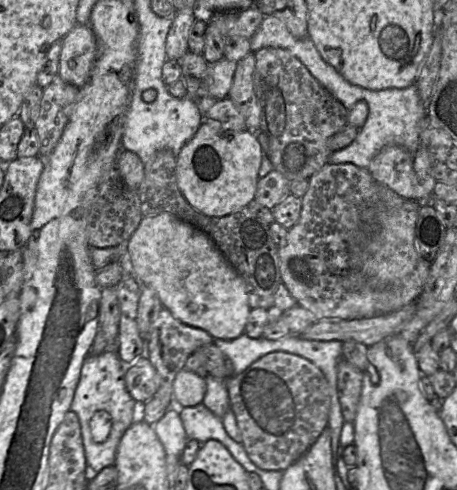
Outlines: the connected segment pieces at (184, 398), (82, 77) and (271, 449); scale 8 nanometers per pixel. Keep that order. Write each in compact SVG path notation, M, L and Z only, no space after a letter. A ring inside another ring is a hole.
M182 369L173 382L173 399L178 408L194 407L203 403L206 380L194 372Z
M77 25L62 39L59 78L78 88L90 79L98 42L89 25Z
M214 344L197 349L209 375L224 380L230 407L253 464L266 471L284 471L315 443L328 427L329 384L309 360L288 352L271 352L234 375L231 360Z

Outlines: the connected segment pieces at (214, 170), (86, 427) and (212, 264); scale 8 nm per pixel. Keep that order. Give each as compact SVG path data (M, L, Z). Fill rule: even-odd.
M209 119L202 123L193 138L181 149L177 158L177 181L181 193L199 212L211 217L235 213L255 199L264 152L257 132L226 129L221 122Z
M115 350L100 355L88 355L81 368L79 381L70 409L79 419L87 468L98 473L103 468L114 466L116 452L125 431L132 425L135 401L125 383L126 365Z
M169 213L147 216L128 240L127 251L133 275L142 286L157 292L162 306L176 319L205 330L214 339L231 341L244 333L250 311L246 284L206 233Z

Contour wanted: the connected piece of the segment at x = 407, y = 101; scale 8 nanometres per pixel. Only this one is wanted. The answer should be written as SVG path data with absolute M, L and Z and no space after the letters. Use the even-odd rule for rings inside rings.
M345 81L348 87L339 87L340 91L347 93L345 96L349 98L355 98L352 102L362 98L360 101L368 104L369 113L355 140L347 147L332 152L328 163L352 163L359 168L368 169L373 157L384 147L391 145L404 148L414 157L420 147L420 131L426 123L429 123L426 106L419 97L416 83L404 89L369 90Z

